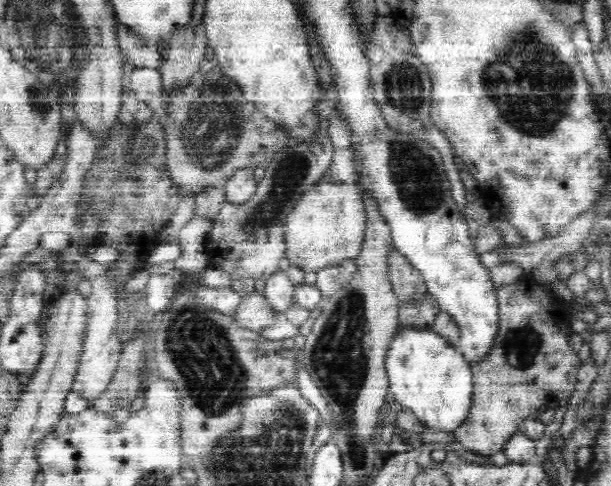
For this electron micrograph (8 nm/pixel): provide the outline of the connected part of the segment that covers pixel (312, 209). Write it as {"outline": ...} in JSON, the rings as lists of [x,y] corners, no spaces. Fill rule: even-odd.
{"outline":[[[318,183],[300,199],[296,212],[288,216],[285,228],[285,256],[291,265],[301,267],[306,273],[328,265],[339,265],[355,260],[365,240],[365,208],[356,187],[350,184]]]}

